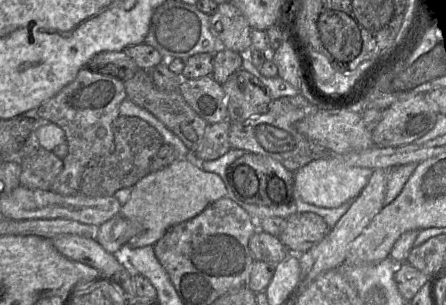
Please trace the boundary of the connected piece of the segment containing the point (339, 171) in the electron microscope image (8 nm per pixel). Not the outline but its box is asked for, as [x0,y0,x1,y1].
[293,155,373,208]

